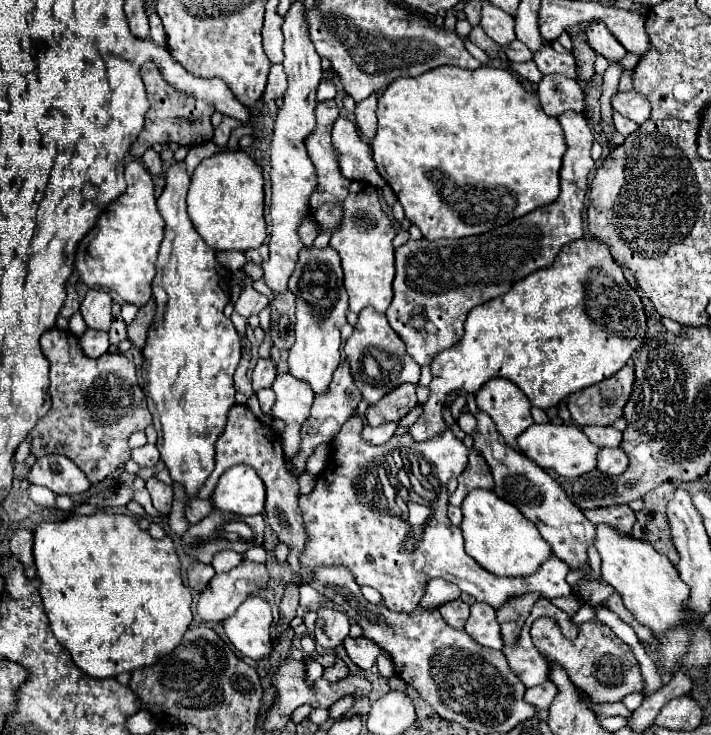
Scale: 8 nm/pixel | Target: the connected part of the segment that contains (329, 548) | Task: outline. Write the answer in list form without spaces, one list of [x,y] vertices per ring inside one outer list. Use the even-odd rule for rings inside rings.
[[[352,416],[344,422],[342,430],[330,444],[328,466],[318,474],[314,490],[300,496],[300,510],[308,532],[308,548],[302,556],[304,568],[316,568],[316,564],[344,564],[360,586],[376,588],[382,594],[384,606],[394,612],[412,612],[422,600],[426,582],[432,578],[454,582],[458,588],[462,588],[462,592],[474,596],[478,602],[490,604],[492,608],[500,608],[508,596],[520,596],[524,592],[540,592],[544,598],[568,596],[572,592],[570,584],[566,582],[570,566],[556,556],[550,556],[530,576],[500,578],[480,568],[464,552],[462,532],[460,528],[452,526],[446,516],[446,486],[450,479],[462,474],[468,464],[470,450],[450,430],[426,442],[416,442],[410,434],[394,434],[386,444],[372,446],[364,442],[362,428],[362,416]],[[396,448],[419,450],[423,458],[431,463],[433,474],[442,486],[432,504],[432,516],[424,526],[410,526],[402,516],[384,516],[380,510],[380,484],[372,472],[376,462],[380,462],[380,456]]]

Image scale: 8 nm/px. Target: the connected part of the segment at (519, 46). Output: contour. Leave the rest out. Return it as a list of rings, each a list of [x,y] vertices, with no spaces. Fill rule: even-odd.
[[[514,40],[512,44],[508,44],[504,48],[504,52],[506,52],[508,60],[512,60],[512,62],[528,62],[528,60],[532,60],[532,52],[528,52],[526,44],[522,44],[520,40]]]

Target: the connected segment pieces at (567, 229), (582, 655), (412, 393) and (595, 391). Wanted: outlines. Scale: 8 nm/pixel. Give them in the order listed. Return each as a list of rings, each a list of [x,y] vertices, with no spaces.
[[[566,112],[564,116],[558,116],[558,122],[564,130],[564,140],[566,140],[568,150],[564,152],[562,168],[560,168],[560,196],[554,202],[550,202],[548,206],[536,208],[534,212],[528,212],[526,216],[510,224],[504,224],[480,236],[468,236],[460,240],[416,240],[416,242],[410,240],[408,244],[396,248],[394,300],[390,308],[386,310],[386,316],[392,330],[404,340],[408,354],[420,366],[430,366],[438,352],[452,348],[462,338],[464,320],[474,306],[506,294],[514,282],[526,278],[528,274],[540,268],[548,268],[564,244],[574,242],[584,236],[582,206],[584,206],[584,196],[588,190],[588,174],[590,174],[590,168],[594,166],[594,160],[590,158],[590,146],[592,146],[594,134],[588,128],[588,122],[582,114]]]
[[[542,617],[536,620],[536,624],[532,624],[530,633],[534,646],[540,652],[548,654],[558,664],[562,664],[562,668],[568,672],[574,686],[580,692],[584,692],[590,698],[590,702],[594,704],[620,702],[630,692],[642,692],[644,678],[640,674],[640,666],[632,648],[624,644],[610,630],[610,626],[598,620],[590,620],[578,626],[578,636],[574,640],[566,640],[560,631],[560,626],[554,620]]]
[[[402,384],[388,392],[380,402],[366,410],[366,420],[370,426],[380,426],[386,422],[398,422],[416,406],[416,384]]]
[[[624,366],[620,372],[616,372],[612,378],[606,378],[600,384],[588,386],[584,390],[578,390],[574,394],[568,396],[568,410],[572,420],[578,426],[610,426],[614,420],[622,418],[622,408],[626,406],[630,392],[632,392],[632,384],[634,384],[634,366]]]

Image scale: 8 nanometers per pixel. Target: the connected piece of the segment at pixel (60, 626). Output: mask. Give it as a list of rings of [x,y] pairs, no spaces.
[[[96,512],[90,516],[74,516],[68,520],[42,522],[34,530],[34,562],[36,562],[36,576],[40,580],[40,596],[44,602],[44,612],[50,620],[50,628],[58,642],[70,650],[74,664],[88,676],[92,678],[114,678],[122,672],[132,672],[136,668],[152,666],[158,658],[170,654],[182,640],[184,632],[188,630],[192,622],[192,594],[190,590],[182,584],[180,576],[180,560],[174,548],[174,542],[170,536],[164,536],[160,540],[152,538],[146,530],[138,528],[138,518],[136,516],[124,516],[124,514],[106,514],[106,512]]]

